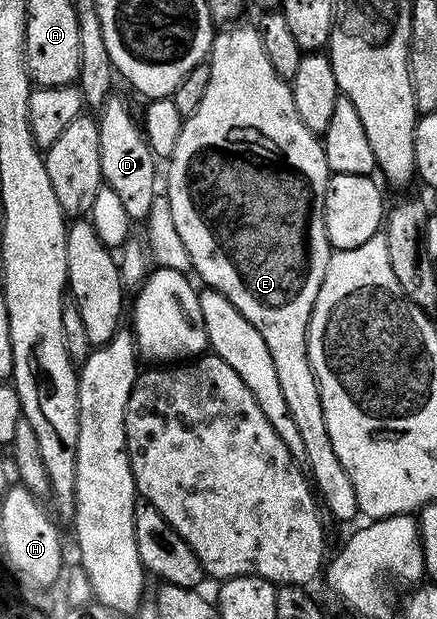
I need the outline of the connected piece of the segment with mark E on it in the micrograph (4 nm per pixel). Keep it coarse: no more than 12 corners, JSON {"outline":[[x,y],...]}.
{"outline":[[252,24],[167,159],[192,272],[263,335],[328,516],[359,513],[309,320],[322,138]]}

